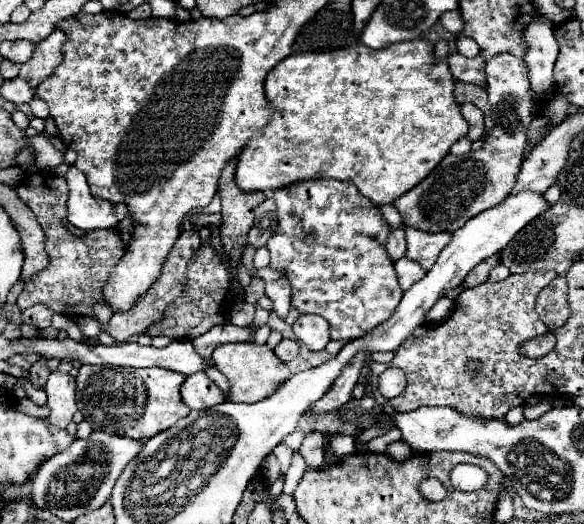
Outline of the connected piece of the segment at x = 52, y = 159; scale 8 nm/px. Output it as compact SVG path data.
M46 135L30 137L28 138L28 144L33 146L34 149L38 149L36 155L38 155L38 165L40 165L40 169L54 169L54 167L66 163L66 161L64 161L64 153L58 151L58 149L54 149L52 143L50 143L50 139L48 139Z

